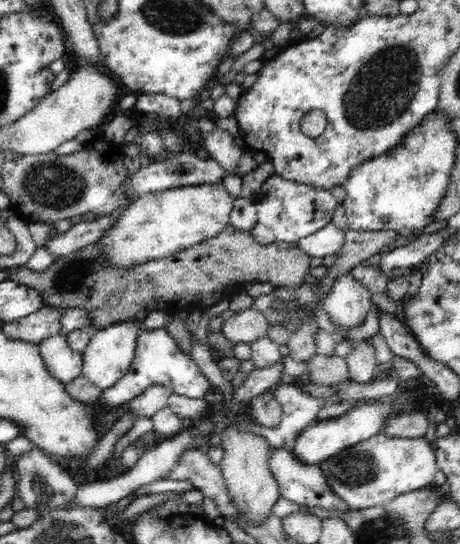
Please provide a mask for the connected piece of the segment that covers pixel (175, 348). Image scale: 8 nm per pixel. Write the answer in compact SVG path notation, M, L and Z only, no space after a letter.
M166 327L148 330L142 329L138 334L135 356L130 367L113 387L105 389L100 399L94 403L100 407L120 407L139 397L146 389L153 386L164 386L172 389L172 394L189 399L203 399L213 386L210 380L200 372L192 356L182 352L176 341L166 330Z

